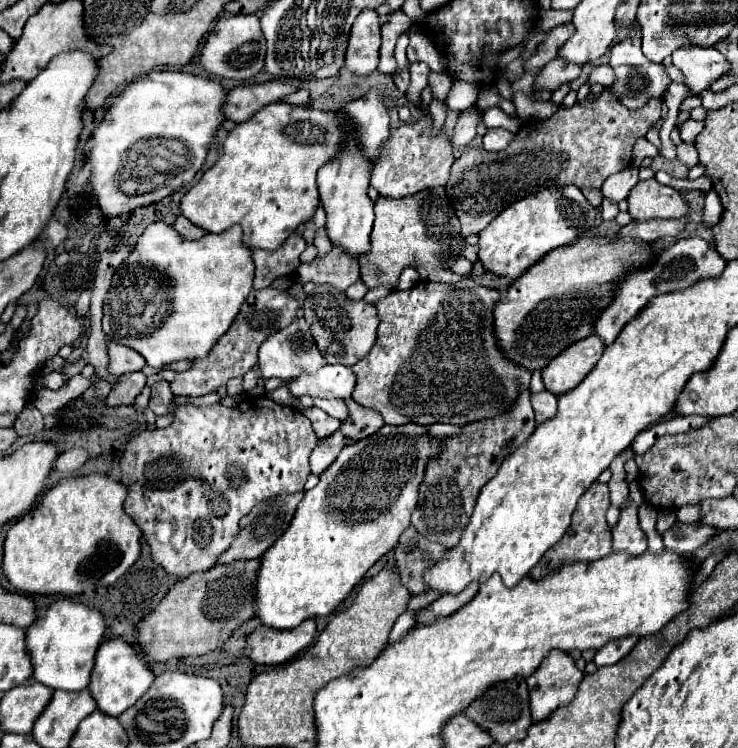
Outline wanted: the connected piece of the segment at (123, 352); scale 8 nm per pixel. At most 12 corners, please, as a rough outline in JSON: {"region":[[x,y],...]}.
{"region":[[109,341],[109,373],[119,379],[141,371],[135,349]]}

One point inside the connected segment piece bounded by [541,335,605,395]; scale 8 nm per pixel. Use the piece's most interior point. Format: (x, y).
(568, 369)

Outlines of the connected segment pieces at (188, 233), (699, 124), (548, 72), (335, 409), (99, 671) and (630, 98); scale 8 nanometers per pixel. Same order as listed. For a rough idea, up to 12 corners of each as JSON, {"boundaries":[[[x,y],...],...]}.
{"boundaries":[[[177,217],[173,227],[185,239],[201,239],[205,229],[185,217]],[[685,121],[680,128],[682,141],[693,143],[704,129],[704,121]],[[547,63],[535,77],[535,91],[555,91],[577,79],[579,65]],[[315,399],[315,407],[327,415],[347,417],[347,407],[341,399]],[[115,637],[95,655],[89,693],[121,715],[155,675],[133,645]],[[641,35],[613,45],[609,91],[627,109],[663,97],[671,79],[641,53]]]}

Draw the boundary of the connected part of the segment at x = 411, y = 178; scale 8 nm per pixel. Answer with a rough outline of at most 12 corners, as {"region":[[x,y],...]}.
{"region":[[433,117],[383,143],[371,185],[385,197],[441,187],[455,155]]}

